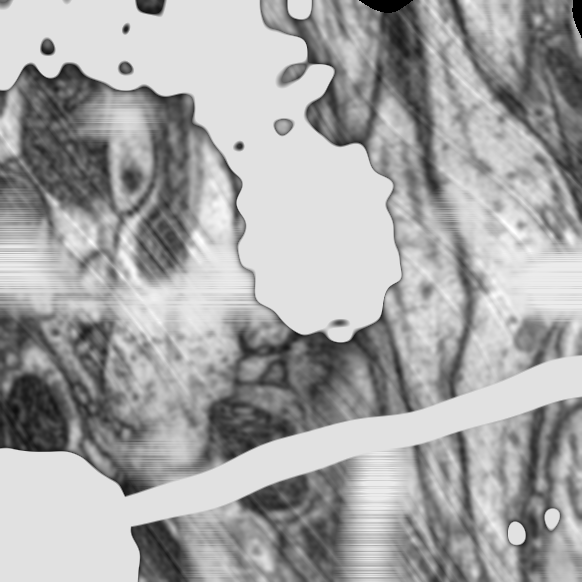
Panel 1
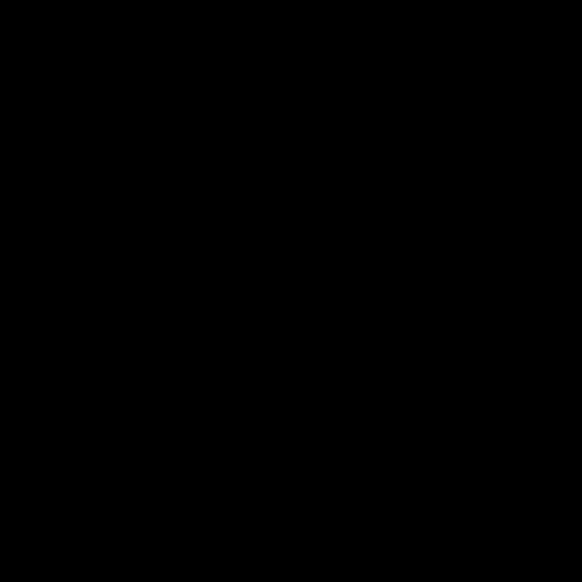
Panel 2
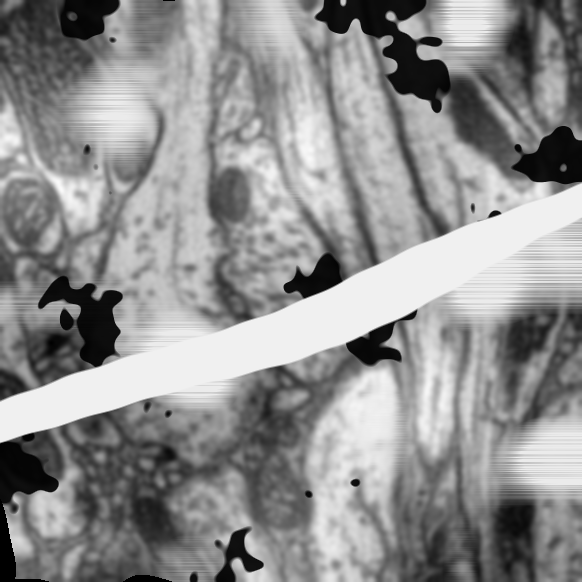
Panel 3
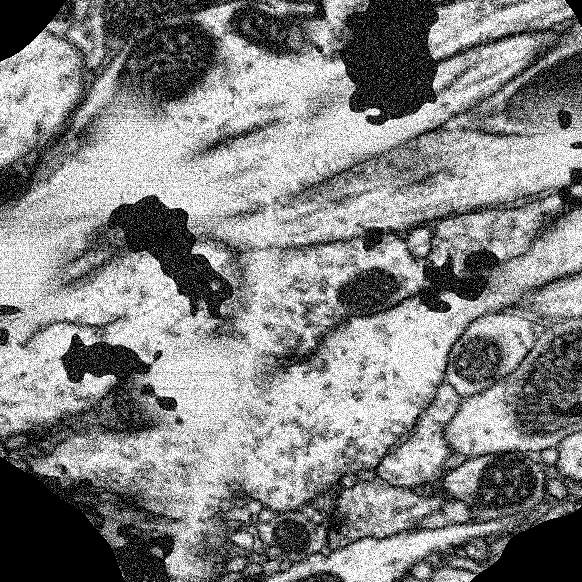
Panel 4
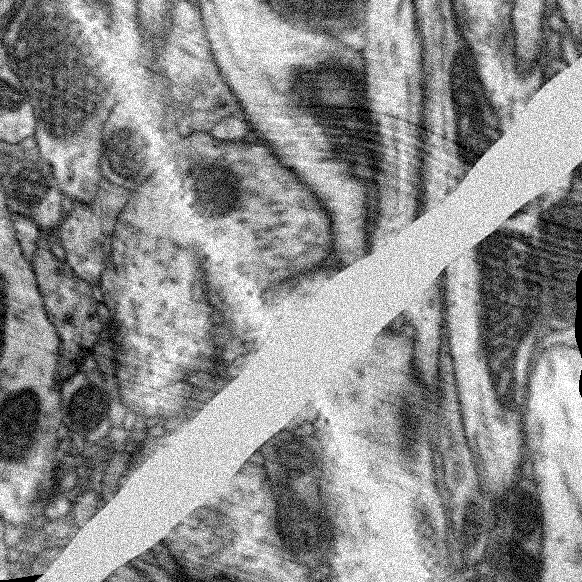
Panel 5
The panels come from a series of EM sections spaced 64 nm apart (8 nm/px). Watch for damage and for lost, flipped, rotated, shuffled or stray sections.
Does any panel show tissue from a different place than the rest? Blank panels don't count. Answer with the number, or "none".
none

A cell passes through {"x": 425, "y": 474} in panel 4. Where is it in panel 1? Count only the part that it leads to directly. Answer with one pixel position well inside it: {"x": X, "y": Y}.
{"x": 96, "y": 282}

